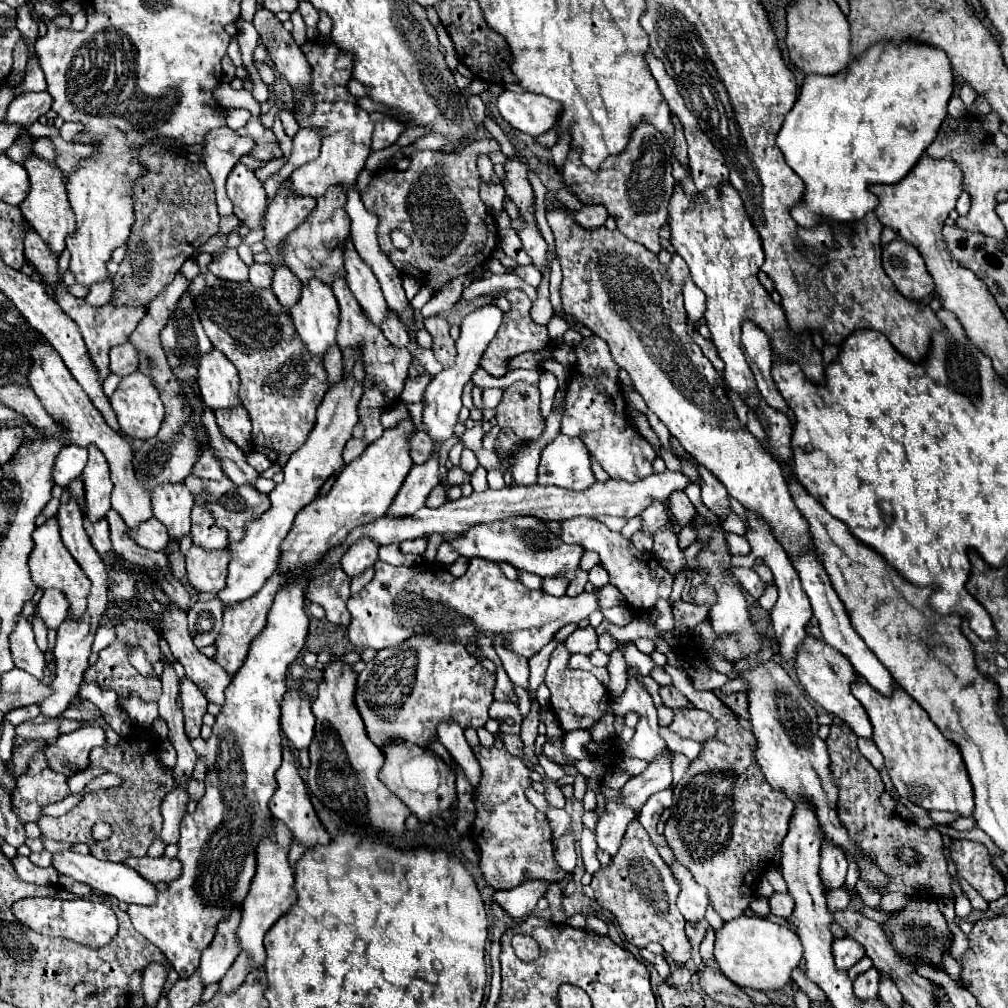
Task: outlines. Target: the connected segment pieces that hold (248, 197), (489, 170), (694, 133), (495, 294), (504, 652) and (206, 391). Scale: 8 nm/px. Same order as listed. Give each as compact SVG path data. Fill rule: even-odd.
M237 164L227 178L227 196L235 206L235 216L249 230L263 228L263 216L267 210L267 194L263 184L255 178L253 170Z
M479 156L479 174L483 178L483 182L493 182L493 164L489 160L489 156Z
M647 50L645 60L647 60L647 64L649 64L649 70L651 70L653 78L655 78L657 84L659 84L659 90L661 90L663 98L667 100L667 104L669 104L669 108L671 108L671 114L681 122L681 126L683 126L683 130L685 130L685 138L687 138L687 144L689 144L689 172L691 172L691 178L693 178L693 182L695 182L695 186L697 186L697 192L701 194L701 190L705 190L707 186L719 188L719 186L727 184L727 180L729 180L729 168L727 168L727 164L725 164L725 158L723 158L721 152L709 142L709 138L701 132L701 128L699 128L699 124L697 124L697 118L693 116L693 112L689 112L689 108L685 106L685 100L683 100L681 94L677 92L677 84L673 84L673 78L669 78L669 74L665 72L665 66L661 64L661 60L657 60L657 56L653 56L651 50Z
M493 290L489 294L491 300L497 300L499 296L505 296L511 302L511 308L507 312L503 312L503 324L497 330L497 336L491 340L491 344L487 346L485 354L481 356L481 368L487 370L491 376L505 376L509 372L509 362L511 358L519 356L525 350L541 350L549 344L549 332L547 326L535 324L531 318L531 300L527 298L527 294L523 290Z
M497 638L493 642L493 646L495 646L495 650L503 662L503 668L507 672L509 680L515 686L521 686L523 690L529 690L529 664L527 664L527 660L523 656L515 656L513 652L509 652L501 638Z
M213 348L199 360L199 388L203 402L211 408L233 408L239 406L239 372L237 368Z

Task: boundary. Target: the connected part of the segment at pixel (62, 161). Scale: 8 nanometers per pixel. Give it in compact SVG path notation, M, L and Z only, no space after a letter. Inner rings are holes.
M51 136L51 140L53 140L55 150L57 150L57 166L61 168L61 172L65 176L75 172L83 158L89 158L89 156L93 156L97 152L97 148L93 148L93 146L65 142L61 136Z

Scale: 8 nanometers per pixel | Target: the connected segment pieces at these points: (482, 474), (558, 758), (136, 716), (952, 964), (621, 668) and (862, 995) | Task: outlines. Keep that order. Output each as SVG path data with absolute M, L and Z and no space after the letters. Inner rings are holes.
M479 465L472 473L470 483L474 492L483 492L489 488L487 482L487 470Z
M547 739L542 752L549 760L553 760L553 762L559 762L559 764L573 764L573 760L567 760L565 754L563 754L563 739Z
M137 696L119 698L119 708L137 724L137 726L151 726L157 714L157 702L143 702Z
M945 954L943 960L945 972L947 972L953 980L959 982L959 978L961 978L961 964L959 964L955 958L952 958L950 954Z
M613 650L607 670L611 674L611 682L609 682L611 694L613 696L621 696L625 686L627 686L627 664L625 664L625 658L621 658L619 650Z
M871 968L855 978L853 994L859 1000L875 1000L877 998L877 984L879 984L879 972L877 972L877 968Z

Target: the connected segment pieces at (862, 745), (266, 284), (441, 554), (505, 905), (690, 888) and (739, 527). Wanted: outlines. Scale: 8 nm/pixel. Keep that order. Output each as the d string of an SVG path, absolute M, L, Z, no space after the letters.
M859 738L859 750L861 750L861 754L863 754L877 770L881 770L881 766L883 766L883 756L881 756L881 752L879 752L879 748L875 746L873 740Z
M253 264L249 268L249 282L257 288L271 288L273 268L269 264Z
M441 544L439 546L439 550L437 550L437 562L439 564L443 564L443 566L449 566L449 564L453 564L457 560L457 552L449 546L449 544Z
M529 880L529 882L517 886L517 888L513 888L513 890L495 892L495 894L493 894L493 900L495 900L515 922L521 922L521 920L525 920L525 918L533 912L535 904L537 904L537 900L543 896L545 888L547 888L547 882L543 882L543 880Z
M677 860L671 862L669 866L679 882L679 898L677 898L677 908L679 912L685 916L685 920L695 922L699 918L705 916L705 910L709 906L709 892L705 892L705 888L701 888L701 884L695 882L695 878L691 876L691 872L679 864Z
M734 511L723 521L722 528L725 532L734 533L740 536L746 534L746 528L742 520Z

